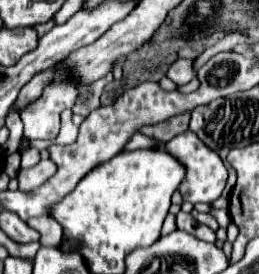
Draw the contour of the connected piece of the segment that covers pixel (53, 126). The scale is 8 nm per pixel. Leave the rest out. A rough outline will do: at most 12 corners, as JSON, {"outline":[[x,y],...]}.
{"outline":[[62,63],[42,97],[20,115],[24,137],[54,141],[78,87]]}

